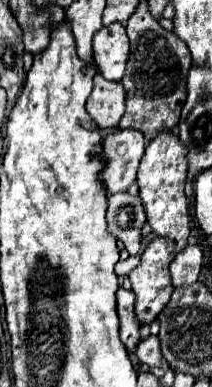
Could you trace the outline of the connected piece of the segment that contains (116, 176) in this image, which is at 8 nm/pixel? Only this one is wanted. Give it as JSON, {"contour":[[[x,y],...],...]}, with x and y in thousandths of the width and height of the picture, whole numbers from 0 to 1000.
{"contour":[[[533,336],[486,367],[486,475],[514,501],[599,491],[646,455],[646,429],[684,388],[684,351],[646,336]]]}

